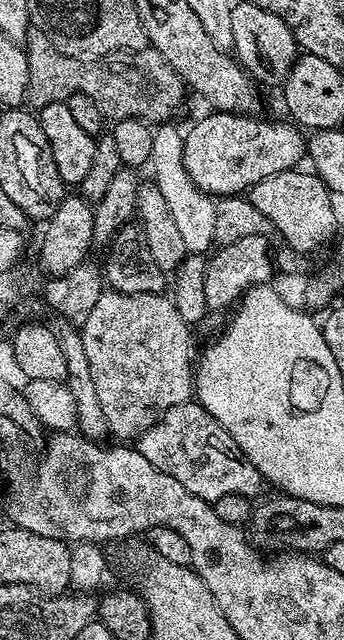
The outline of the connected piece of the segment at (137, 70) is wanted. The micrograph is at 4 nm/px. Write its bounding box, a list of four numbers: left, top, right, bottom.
[26,27,184,123]

